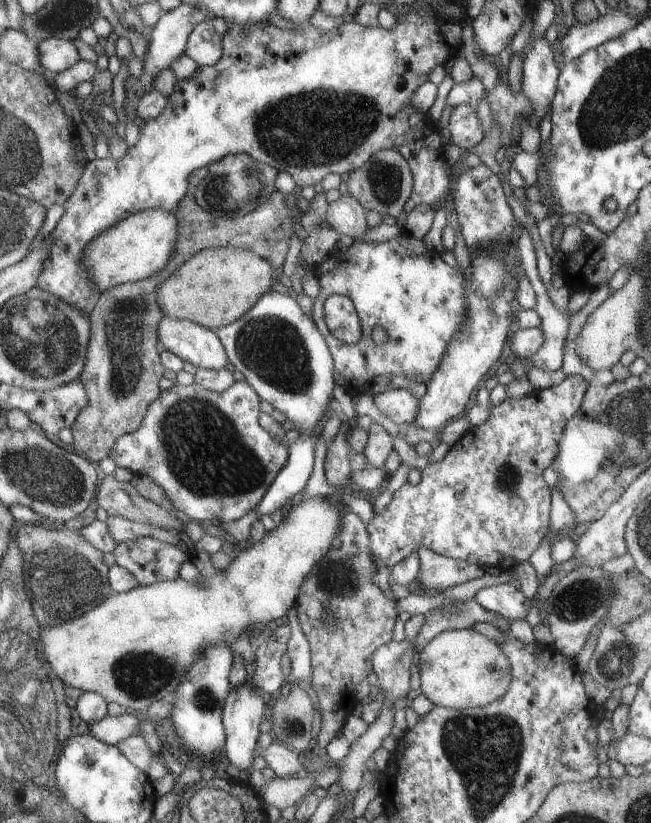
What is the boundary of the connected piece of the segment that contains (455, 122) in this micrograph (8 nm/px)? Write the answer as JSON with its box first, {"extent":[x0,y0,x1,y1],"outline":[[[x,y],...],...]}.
{"extent":[448,106,483,152],"outline":[[[455,106],[449,114],[448,122],[449,141],[463,152],[468,152],[483,136],[481,124],[477,120],[477,111],[473,106]]]}

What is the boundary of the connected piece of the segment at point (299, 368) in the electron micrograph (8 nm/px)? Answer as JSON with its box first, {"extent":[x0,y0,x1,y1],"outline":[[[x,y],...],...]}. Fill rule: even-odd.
{"extent":[217,290,337,520],"outline":[[[271,290],[259,298],[259,302],[253,306],[252,310],[249,310],[248,314],[217,330],[217,335],[225,344],[229,360],[235,369],[244,375],[246,381],[255,388],[261,399],[269,402],[277,411],[285,414],[286,420],[293,424],[294,430],[299,434],[297,440],[290,445],[288,465],[284,470],[281,470],[269,488],[269,493],[265,494],[262,502],[255,510],[259,520],[263,515],[270,516],[275,510],[280,510],[281,506],[292,500],[293,496],[301,493],[309,482],[313,468],[315,468],[315,443],[320,435],[315,436],[313,434],[315,426],[328,416],[330,408],[327,404],[333,399],[333,388],[337,385],[335,362],[329,344],[312,316],[307,316],[307,312],[299,306],[299,302],[295,299],[293,293],[283,295]]]}

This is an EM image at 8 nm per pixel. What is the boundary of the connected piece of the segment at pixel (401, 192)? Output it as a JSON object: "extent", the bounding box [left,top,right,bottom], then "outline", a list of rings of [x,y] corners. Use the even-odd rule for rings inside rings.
{"extent":[344,149,412,218],"outline":[[[394,149],[379,150],[374,153],[360,168],[344,177],[347,183],[348,195],[354,197],[365,211],[375,211],[381,216],[396,218],[403,211],[403,204],[407,201],[412,190],[412,175],[408,162]]]}

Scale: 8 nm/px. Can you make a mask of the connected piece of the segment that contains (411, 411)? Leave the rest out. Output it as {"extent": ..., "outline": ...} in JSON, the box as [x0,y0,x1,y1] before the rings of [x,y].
{"extent":[372,388,420,426],"outline":[[[405,388],[385,390],[373,396],[372,400],[375,408],[398,426],[411,422],[417,414],[417,406],[420,405],[420,399]]]}

